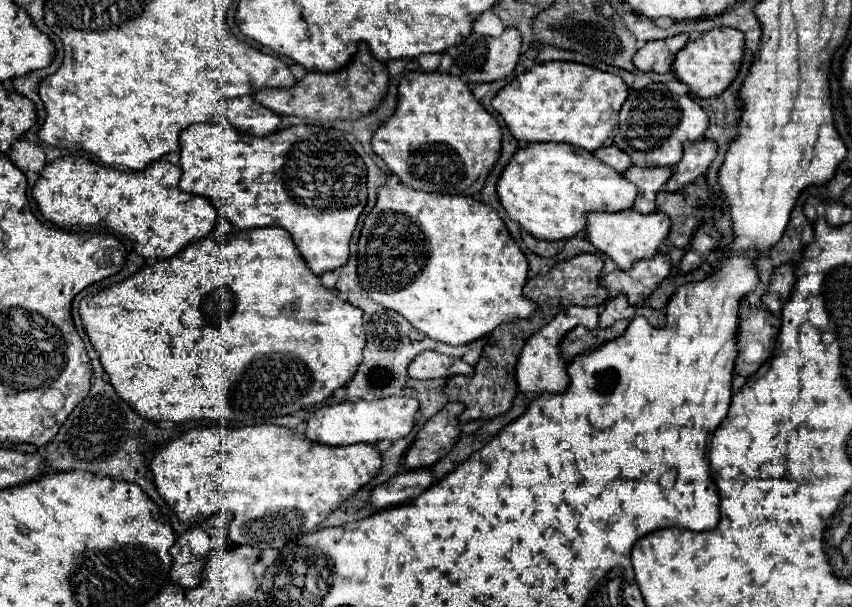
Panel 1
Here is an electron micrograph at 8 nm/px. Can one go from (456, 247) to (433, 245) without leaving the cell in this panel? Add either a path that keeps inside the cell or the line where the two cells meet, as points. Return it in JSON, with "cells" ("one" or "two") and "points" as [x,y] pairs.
{"cells":"one","points":[[444,247]]}

